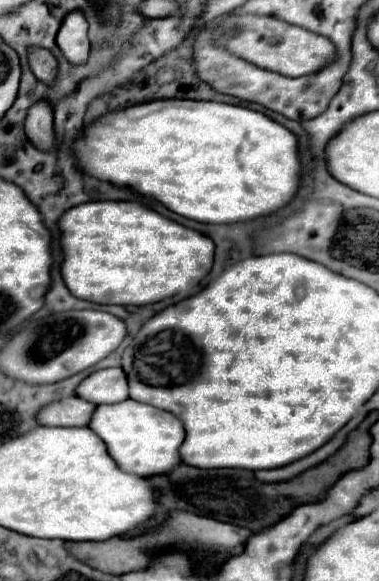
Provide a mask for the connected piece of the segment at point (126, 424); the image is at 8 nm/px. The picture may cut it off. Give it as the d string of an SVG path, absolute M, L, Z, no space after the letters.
M132 398L116 404L102 404L92 414L88 428L104 440L108 454L112 454L112 460L116 460L120 470L128 470L128 474L164 474L180 464L178 448L184 442L184 426L174 414L158 410L150 404L142 404Z

